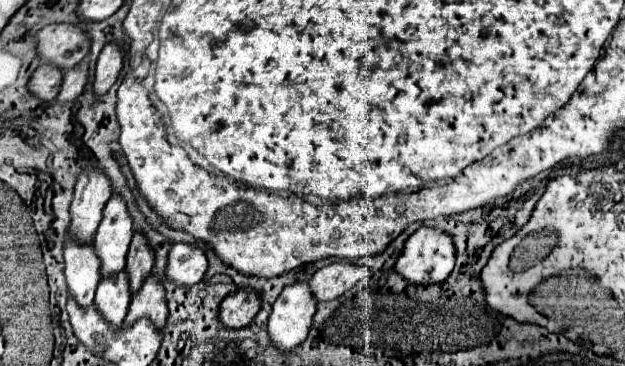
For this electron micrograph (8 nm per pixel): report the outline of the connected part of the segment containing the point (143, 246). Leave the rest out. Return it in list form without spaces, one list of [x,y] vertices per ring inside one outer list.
[[[136,231],[132,237],[132,243],[130,243],[128,259],[126,259],[126,273],[130,277],[132,291],[140,289],[144,279],[150,275],[152,265],[154,265],[154,251],[152,251],[148,239]]]

